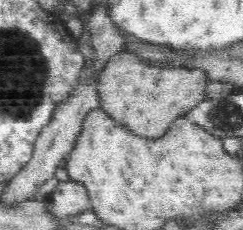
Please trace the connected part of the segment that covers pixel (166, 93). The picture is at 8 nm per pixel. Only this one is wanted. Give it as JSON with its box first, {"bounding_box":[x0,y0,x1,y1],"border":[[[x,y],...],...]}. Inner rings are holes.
{"bounding_box":[96,52,206,139],"border":[[[120,52],[113,55],[103,67],[96,78],[96,93],[99,107],[104,113],[128,129],[130,133],[146,139],[158,139],[166,135],[170,125],[188,113],[196,105],[196,101],[186,101],[184,97],[202,97],[206,95],[206,75],[198,69],[160,69],[152,67],[149,63],[138,60],[136,56],[128,52]],[[180,89],[198,89],[198,91],[180,91]]]}

